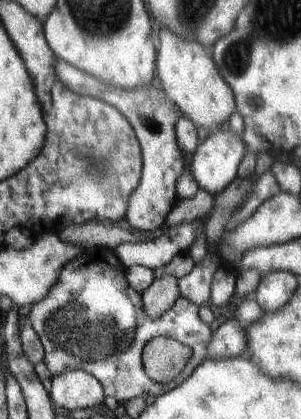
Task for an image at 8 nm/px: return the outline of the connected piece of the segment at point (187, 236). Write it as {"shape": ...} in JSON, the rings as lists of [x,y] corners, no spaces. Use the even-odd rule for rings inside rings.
{"shape":[[[202,221],[189,222],[172,228],[160,230],[156,234],[149,234],[142,242],[134,244],[124,243],[116,247],[120,262],[128,268],[129,266],[142,265],[155,270],[167,265],[177,254],[185,255],[189,253],[188,247],[193,243],[196,236],[196,224]]]}

